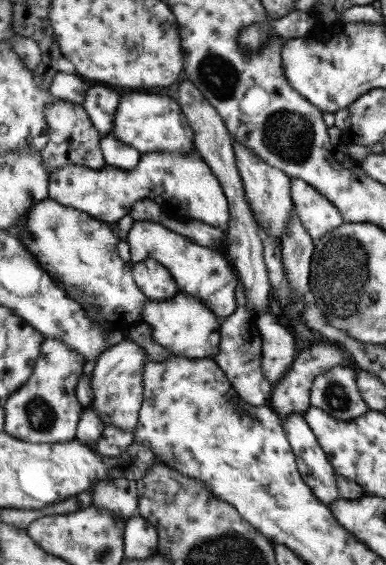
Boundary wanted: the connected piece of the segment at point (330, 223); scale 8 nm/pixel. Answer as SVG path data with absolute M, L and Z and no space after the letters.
M290 178L290 198L296 216L313 241L344 222L338 209L301 179Z

